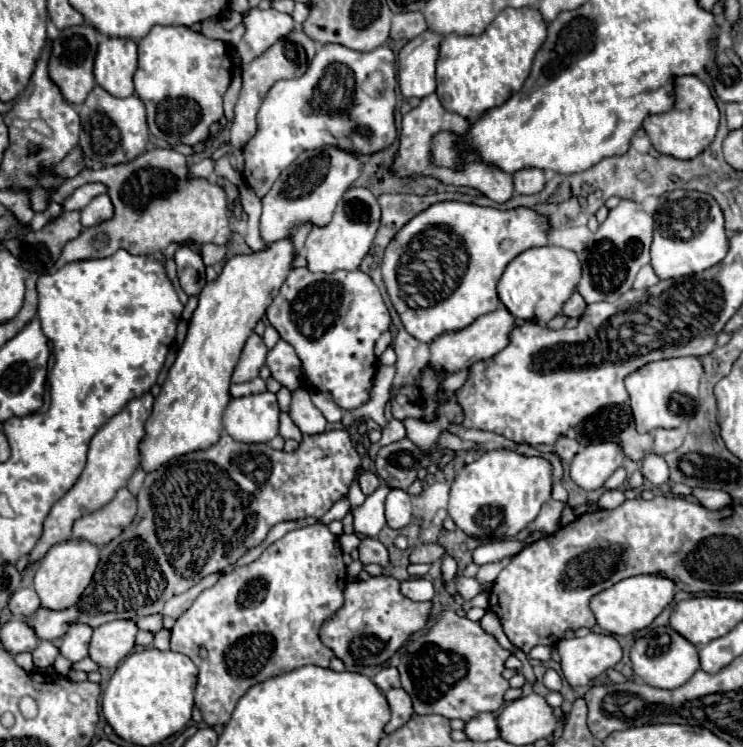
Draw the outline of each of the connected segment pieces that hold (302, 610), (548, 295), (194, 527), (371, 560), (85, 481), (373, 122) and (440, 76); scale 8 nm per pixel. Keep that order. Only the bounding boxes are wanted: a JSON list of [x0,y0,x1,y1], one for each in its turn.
[[171,524,347,726],[497,246,581,324],[29,428,361,640],[357,538,389,566],[29,392,153,564],[243,44,397,198],[437,8,547,122]]

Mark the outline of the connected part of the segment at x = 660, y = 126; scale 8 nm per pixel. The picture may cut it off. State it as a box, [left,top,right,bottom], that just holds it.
[643,76,719,160]

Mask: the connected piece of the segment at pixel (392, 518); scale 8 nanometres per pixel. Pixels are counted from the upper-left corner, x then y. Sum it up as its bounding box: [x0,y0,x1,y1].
[385,490,413,530]

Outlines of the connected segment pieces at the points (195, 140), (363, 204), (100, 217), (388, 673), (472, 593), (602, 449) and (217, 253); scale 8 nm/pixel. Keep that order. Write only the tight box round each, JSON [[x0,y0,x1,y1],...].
[[133,26,231,148],[307,188,381,272],[81,194,113,228],[373,668,401,692],[455,576,483,602],[569,442,625,490],[199,244,225,266]]

